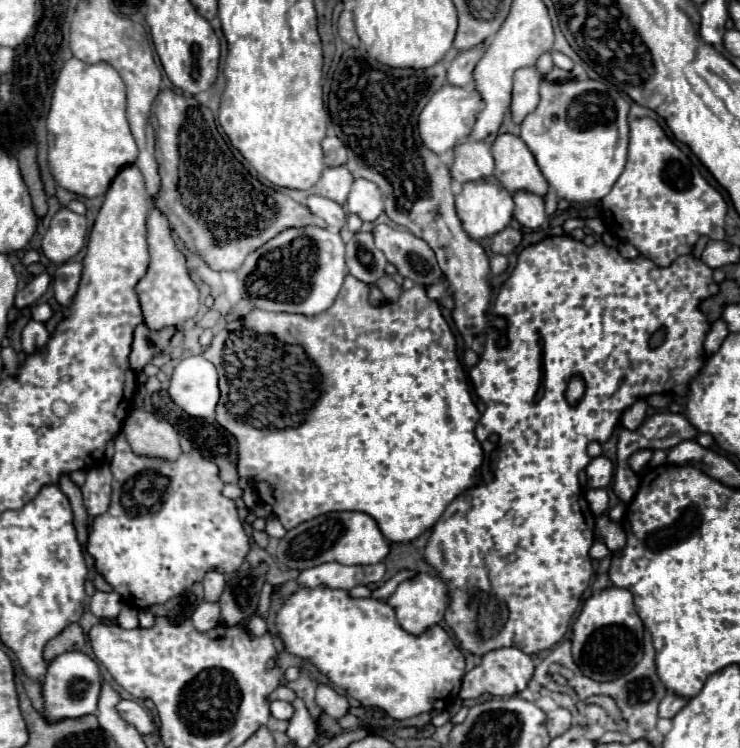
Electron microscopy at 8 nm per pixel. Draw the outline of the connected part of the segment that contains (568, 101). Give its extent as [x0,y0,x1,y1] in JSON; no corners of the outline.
[521,81,629,203]

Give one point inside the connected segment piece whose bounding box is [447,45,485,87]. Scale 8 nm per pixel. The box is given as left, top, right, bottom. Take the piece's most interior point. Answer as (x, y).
(459, 73)

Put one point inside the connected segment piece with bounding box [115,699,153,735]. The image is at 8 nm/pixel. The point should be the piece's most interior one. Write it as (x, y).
(130, 711)

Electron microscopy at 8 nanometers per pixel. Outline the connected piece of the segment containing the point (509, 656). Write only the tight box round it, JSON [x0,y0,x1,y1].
[459,647,535,699]

